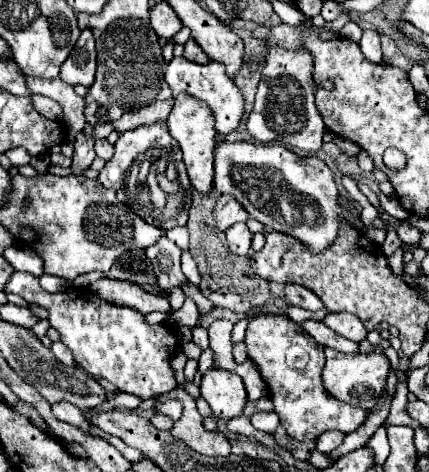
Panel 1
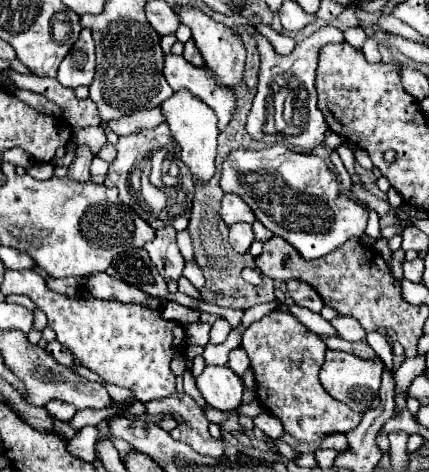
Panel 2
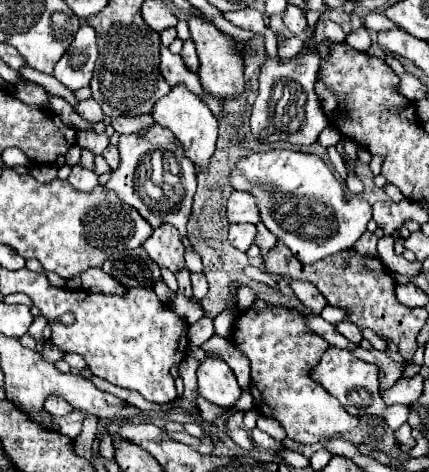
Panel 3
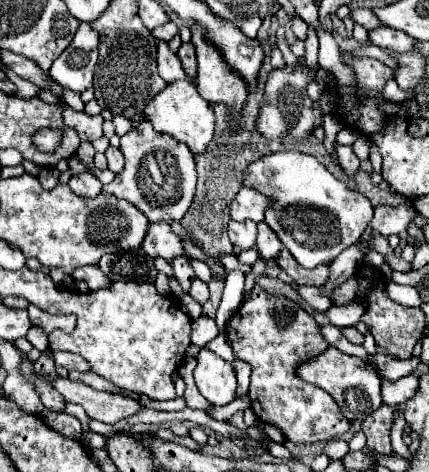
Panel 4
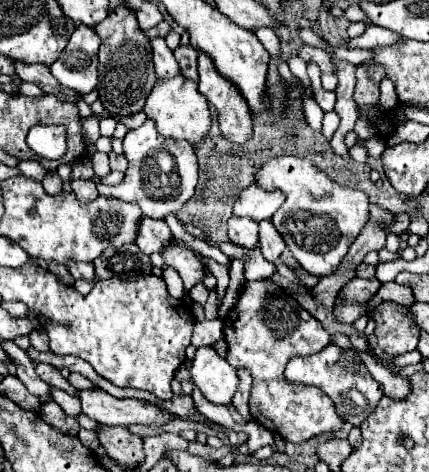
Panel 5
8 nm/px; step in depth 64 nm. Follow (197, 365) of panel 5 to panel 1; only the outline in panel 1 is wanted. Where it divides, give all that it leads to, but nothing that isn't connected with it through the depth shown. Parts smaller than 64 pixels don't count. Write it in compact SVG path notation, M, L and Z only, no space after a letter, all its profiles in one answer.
M208 370L202 378L200 394L218 420L230 420L244 414L246 388L242 378L232 372Z

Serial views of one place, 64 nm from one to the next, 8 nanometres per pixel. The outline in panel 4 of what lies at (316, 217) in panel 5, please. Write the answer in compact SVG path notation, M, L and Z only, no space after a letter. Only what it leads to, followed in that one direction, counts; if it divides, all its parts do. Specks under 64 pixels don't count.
M294 150L266 154L248 164L244 186L256 188L260 194L272 198L274 204L264 212L264 222L304 268L332 262L344 248L356 244L372 220L370 200L336 180L310 154Z

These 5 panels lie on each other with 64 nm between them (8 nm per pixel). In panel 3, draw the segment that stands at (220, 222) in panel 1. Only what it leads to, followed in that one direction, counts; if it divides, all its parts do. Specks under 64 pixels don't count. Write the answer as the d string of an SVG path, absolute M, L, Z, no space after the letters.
M232 192L226 202L226 220L230 224L260 222L260 214L256 212L256 204L254 204L252 196L248 196L246 192Z

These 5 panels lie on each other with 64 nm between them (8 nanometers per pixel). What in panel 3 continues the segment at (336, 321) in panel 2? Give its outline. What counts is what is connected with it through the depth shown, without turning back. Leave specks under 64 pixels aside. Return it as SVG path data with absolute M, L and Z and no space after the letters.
M342 320L342 322L336 324L336 328L338 328L338 332L340 332L346 340L350 340L352 344L360 344L360 342L362 342L362 330L360 330L354 322Z

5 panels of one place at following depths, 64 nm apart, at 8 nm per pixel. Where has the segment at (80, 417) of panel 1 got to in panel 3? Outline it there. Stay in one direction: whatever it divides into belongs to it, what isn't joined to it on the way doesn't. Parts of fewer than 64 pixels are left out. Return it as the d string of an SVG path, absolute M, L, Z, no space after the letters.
M48 396L46 404L44 404L44 410L50 412L52 416L66 416L66 414L70 414L74 408L72 408L66 400L60 400L60 396Z

